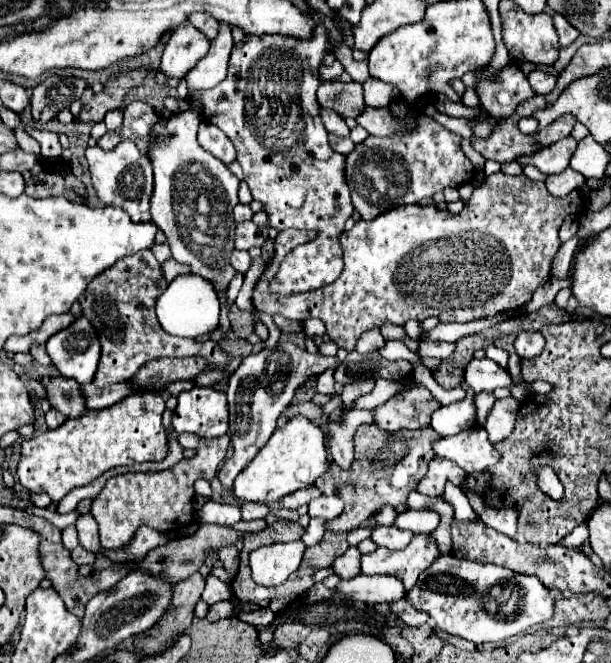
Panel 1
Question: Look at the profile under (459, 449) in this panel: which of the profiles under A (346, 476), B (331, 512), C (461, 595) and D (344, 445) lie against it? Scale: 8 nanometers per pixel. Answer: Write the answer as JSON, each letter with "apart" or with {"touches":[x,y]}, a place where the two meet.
{"A":{"touches":[431,446]},"B":"apart","C":"apart","D":"apart"}

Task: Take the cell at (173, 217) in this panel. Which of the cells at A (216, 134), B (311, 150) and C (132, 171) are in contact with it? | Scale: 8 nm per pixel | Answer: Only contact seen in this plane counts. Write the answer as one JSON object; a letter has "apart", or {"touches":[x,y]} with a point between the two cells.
{"A":{"touches":[206,149]},"B":{"touches":[199,110]},"C":{"touches":[151,197]}}

